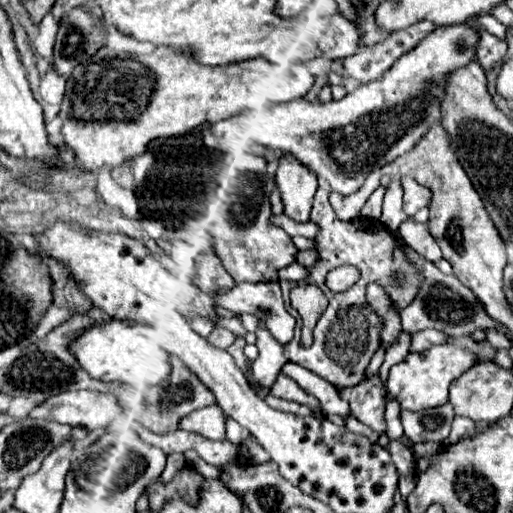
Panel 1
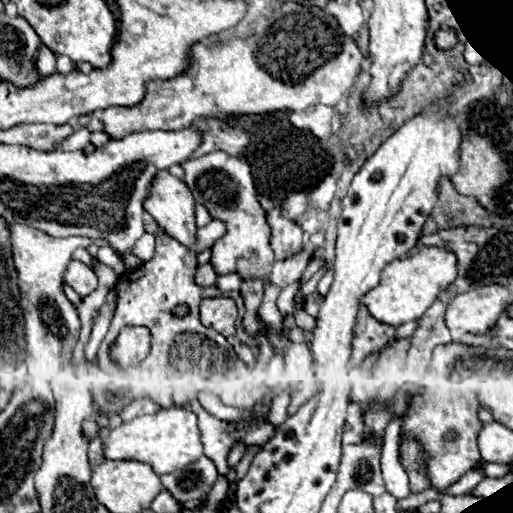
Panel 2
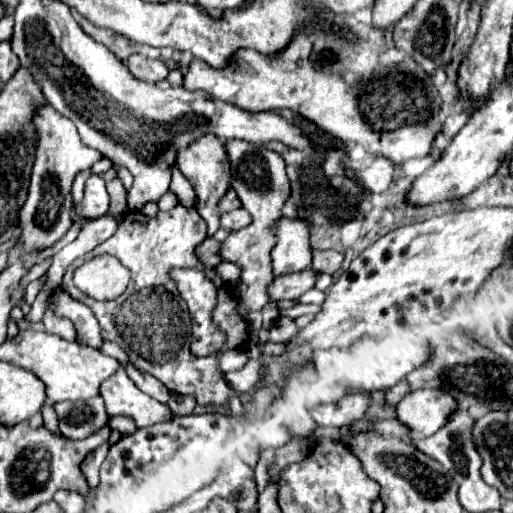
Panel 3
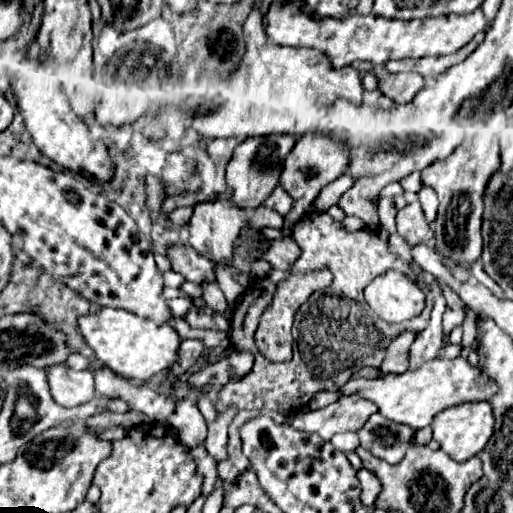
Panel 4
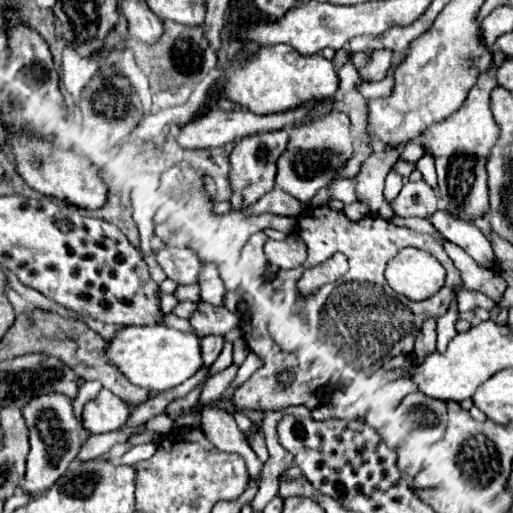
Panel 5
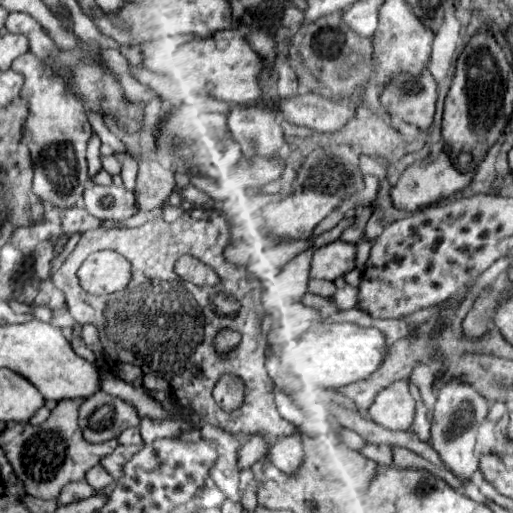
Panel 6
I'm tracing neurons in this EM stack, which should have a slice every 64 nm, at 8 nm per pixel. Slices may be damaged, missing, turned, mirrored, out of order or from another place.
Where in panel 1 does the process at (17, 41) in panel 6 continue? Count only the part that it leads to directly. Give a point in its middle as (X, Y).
(488, 23)

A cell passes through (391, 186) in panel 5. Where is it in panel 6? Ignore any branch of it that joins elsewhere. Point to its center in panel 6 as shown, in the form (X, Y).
(130, 169)

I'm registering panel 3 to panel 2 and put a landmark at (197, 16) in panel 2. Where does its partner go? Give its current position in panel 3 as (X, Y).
(323, 24)

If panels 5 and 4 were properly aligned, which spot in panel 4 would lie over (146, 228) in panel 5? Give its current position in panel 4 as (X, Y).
(151, 216)

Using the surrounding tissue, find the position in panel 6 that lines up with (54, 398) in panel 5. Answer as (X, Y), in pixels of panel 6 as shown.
(449, 395)

